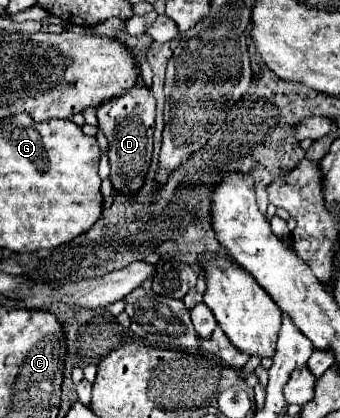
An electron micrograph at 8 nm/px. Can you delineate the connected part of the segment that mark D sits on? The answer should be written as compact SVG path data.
M142 81L126 89L120 97L108 99L102 103L102 107L98 107L98 127L108 137L108 157L112 169L110 181L114 189L134 191L142 187L144 175L152 159L154 119L156 119L156 99Z

